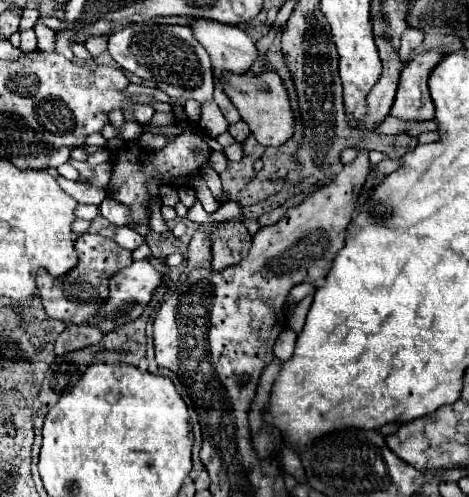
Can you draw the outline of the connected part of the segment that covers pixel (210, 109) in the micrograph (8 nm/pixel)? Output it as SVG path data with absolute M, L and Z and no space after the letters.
M209 101L209 103L201 103L201 121L203 121L203 127L205 127L205 133L215 137L215 129L219 129L219 135L227 131L229 123L227 119L223 117L219 105L215 101Z

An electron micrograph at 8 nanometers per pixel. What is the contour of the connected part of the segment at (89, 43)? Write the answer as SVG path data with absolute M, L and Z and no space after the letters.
M89 37L85 41L85 47L93 57L97 57L99 53L103 53L107 49L107 37Z

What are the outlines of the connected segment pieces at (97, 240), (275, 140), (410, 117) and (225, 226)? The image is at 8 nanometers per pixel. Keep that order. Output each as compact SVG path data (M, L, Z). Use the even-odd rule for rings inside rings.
M83 233L75 241L79 265L75 271L69 271L63 279L51 281L49 275L39 275L39 297L43 301L43 307L49 317L69 323L91 323L95 317L99 317L107 297L109 297L109 281L115 273L129 267L133 263L131 251L119 247L113 239L107 239L103 235L91 235ZM51 285L53 287L41 287Z
M251 71L243 75L225 75L223 77L223 89L233 101L233 105L239 109L245 123L249 123L255 139L261 145L279 147L285 141L289 141L295 133L295 115L289 105L289 95L285 89L285 83L277 73L265 71L261 75L253 75Z
M429 49L417 53L401 71L397 99L391 115L405 121L423 121L435 117L435 105L429 95L429 75L447 53L443 49Z
M223 221L213 223L211 231L211 267L221 271L223 267L231 267L239 263L251 247L251 235L241 221Z

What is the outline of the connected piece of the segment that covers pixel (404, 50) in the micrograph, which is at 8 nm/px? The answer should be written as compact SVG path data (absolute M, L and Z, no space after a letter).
M413 27L405 29L405 33L401 35L401 47L399 47L399 57L401 57L401 61L407 61L409 55L413 53L413 49L421 45L421 41L423 41L423 31L413 29Z

